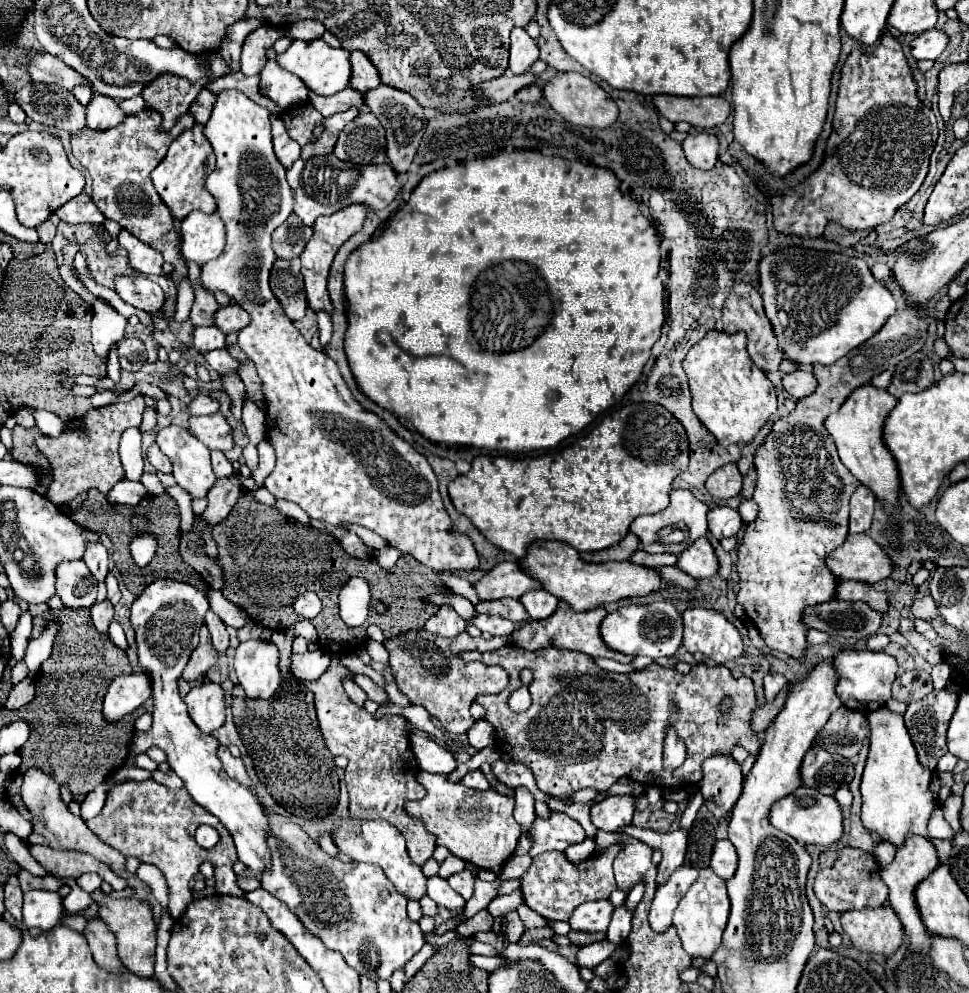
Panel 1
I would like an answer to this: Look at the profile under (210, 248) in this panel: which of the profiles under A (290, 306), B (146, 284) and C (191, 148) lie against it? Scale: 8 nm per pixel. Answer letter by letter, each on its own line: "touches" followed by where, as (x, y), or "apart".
A: apart
B: apart
C: touches (199, 211)

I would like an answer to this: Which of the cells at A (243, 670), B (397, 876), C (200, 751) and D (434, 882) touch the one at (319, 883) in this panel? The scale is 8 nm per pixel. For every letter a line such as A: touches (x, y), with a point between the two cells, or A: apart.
A: apart
B: touches (386, 876)
C: touches (267, 842)
D: apart

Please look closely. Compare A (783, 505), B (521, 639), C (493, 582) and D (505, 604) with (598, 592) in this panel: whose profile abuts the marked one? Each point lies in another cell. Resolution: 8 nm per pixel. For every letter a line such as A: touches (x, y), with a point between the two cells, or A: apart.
A: apart
B: touches (580, 611)
C: touches (529, 574)
D: apart

